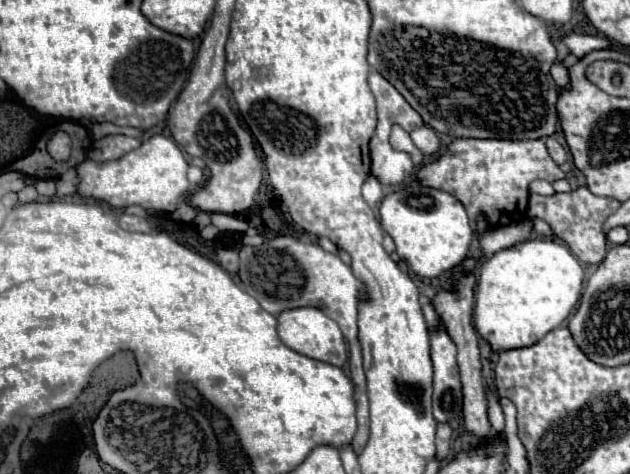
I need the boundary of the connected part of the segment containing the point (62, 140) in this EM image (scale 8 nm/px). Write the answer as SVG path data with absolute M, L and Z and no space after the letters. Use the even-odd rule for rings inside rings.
M57 130L49 142L47 142L47 152L53 156L57 162L65 162L71 156L71 138L67 132Z

